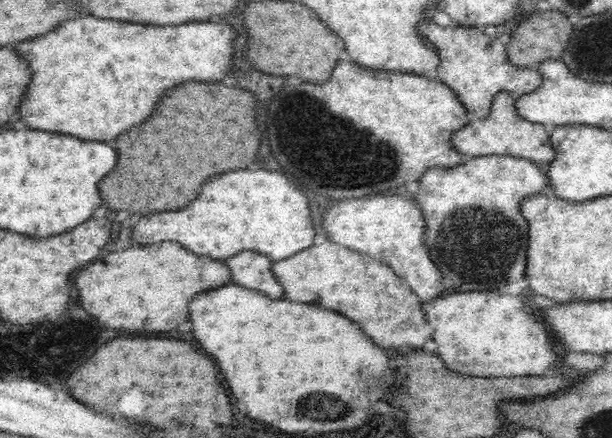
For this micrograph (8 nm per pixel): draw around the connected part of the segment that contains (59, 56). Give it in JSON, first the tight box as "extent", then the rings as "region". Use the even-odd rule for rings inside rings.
{"extent":[16,17,234,139],"region":[[[76,17],[64,21],[54,31],[24,41],[16,47],[20,57],[30,63],[32,83],[18,109],[20,119],[32,129],[72,135],[78,139],[116,139],[122,131],[140,125],[152,115],[164,91],[186,81],[218,81],[230,73],[234,29],[226,23],[184,23],[176,27],[152,27],[116,23],[96,17]]]}

